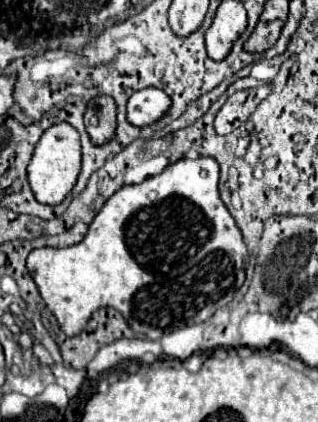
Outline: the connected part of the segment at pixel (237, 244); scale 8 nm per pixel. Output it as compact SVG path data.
M197 157L197 159L179 159L171 165L167 165L159 175L155 177L149 177L137 185L125 185L121 187L119 191L115 191L107 201L105 205L101 207L101 211L95 215L95 219L91 221L89 225L89 231L87 235L83 237L81 243L77 245L71 245L71 247L63 247L63 249L55 249L55 247L43 247L43 249L33 249L27 257L27 271L29 275L33 277L33 281L37 283L39 287L39 293L47 305L47 309L57 317L59 321L59 327L65 335L73 337L77 333L81 333L91 317L93 311L97 311L99 307L113 307L117 309L129 323L131 323L131 329L135 333L141 333L149 339L159 339L163 333L175 329L175 327L183 327L183 325L189 325L191 321L205 321L209 319L217 309L225 307L235 291L243 285L245 281L245 257L247 257L247 247L243 243L243 235L235 223L235 219L231 217L231 213L227 211L227 207L223 205L221 197L219 197L219 189L217 189L217 183L219 183L219 165L213 157Z

